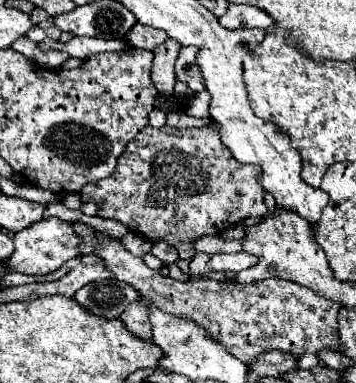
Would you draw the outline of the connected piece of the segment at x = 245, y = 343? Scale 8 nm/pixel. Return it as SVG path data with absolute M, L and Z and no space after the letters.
M96 232L94 256L102 258L106 268L112 270L118 280L134 286L142 298L152 300L160 310L184 316L186 320L196 320L214 340L222 342L222 346L244 364L250 364L260 356L260 352L268 350L284 350L294 356L316 354L324 348L338 350L334 332L340 304L296 282L282 278L268 278L252 284L240 284L234 280L172 280L150 270L142 258L130 254L122 246L120 238L104 232Z

